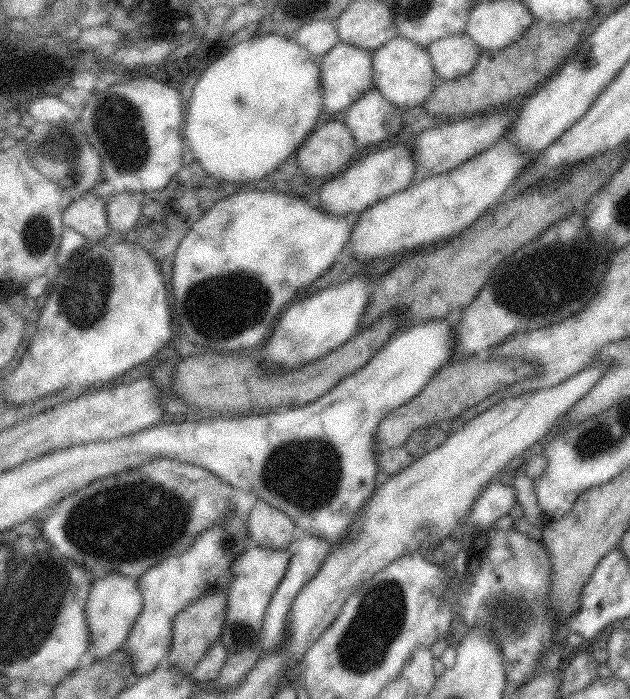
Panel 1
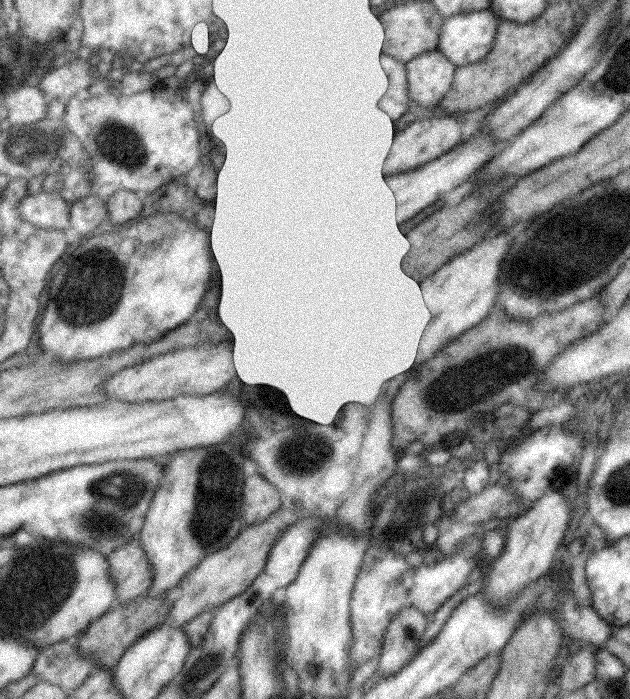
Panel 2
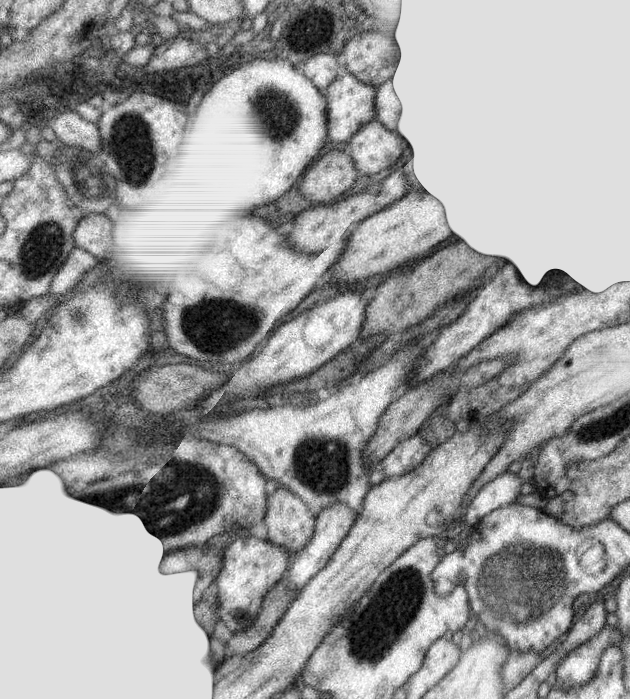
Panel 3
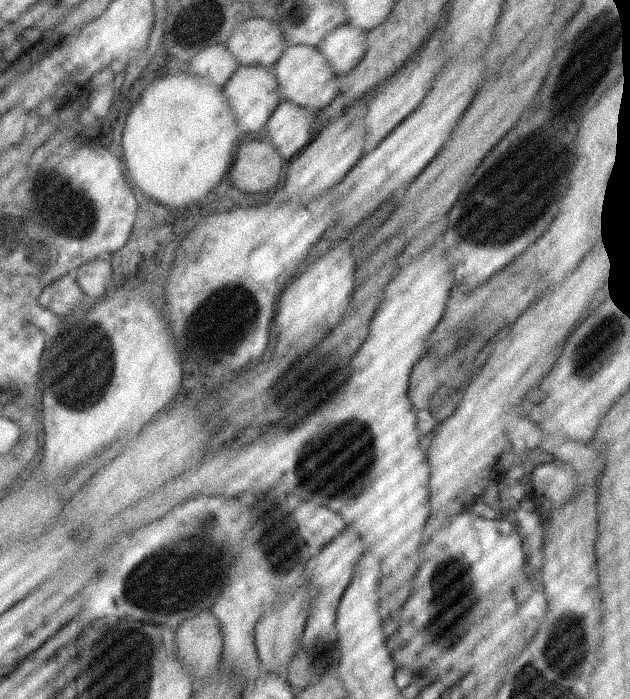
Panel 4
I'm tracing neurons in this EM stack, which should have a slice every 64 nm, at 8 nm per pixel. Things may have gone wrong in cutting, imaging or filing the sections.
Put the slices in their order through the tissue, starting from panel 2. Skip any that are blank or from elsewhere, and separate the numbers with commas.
2, 4, 1, 3

